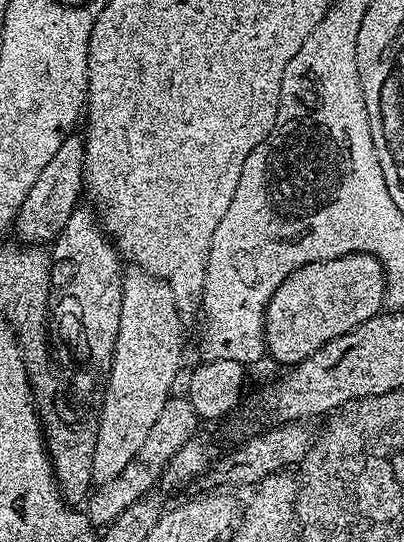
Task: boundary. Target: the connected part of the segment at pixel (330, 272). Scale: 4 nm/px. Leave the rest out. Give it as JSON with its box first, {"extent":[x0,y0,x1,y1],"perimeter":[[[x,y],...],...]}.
{"extent":[264,254,386,364],"perimeter":[[[347,254],[328,262],[311,262],[288,274],[264,309],[264,344],[270,358],[272,354],[274,361],[287,364],[306,360],[330,340],[381,313],[386,290],[383,285],[372,286],[372,266],[374,270],[369,254]]]}

